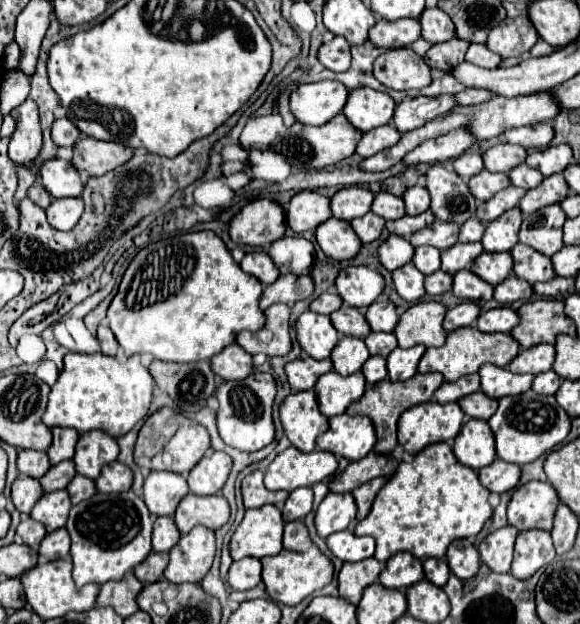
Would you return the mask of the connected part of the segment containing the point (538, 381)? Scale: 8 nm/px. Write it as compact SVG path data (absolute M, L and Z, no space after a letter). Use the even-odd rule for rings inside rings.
M549 370L545 374L537 374L535 380L533 380L533 390L537 390L537 394L547 394L547 396L553 396L561 386L561 378Z

